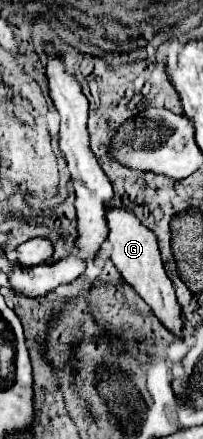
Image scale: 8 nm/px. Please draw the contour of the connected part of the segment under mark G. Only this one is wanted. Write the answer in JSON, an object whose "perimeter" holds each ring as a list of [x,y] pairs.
{"perimeter":[[[114,204],[108,206],[108,242],[112,244],[112,262],[122,274],[122,278],[144,298],[148,306],[152,306],[154,314],[160,318],[160,322],[176,336],[182,338],[182,322],[180,322],[180,306],[176,304],[174,296],[174,286],[170,278],[166,276],[164,264],[160,260],[160,250],[156,244],[156,236],[152,230],[148,230],[140,218],[128,210],[128,208],[118,208]]]}

